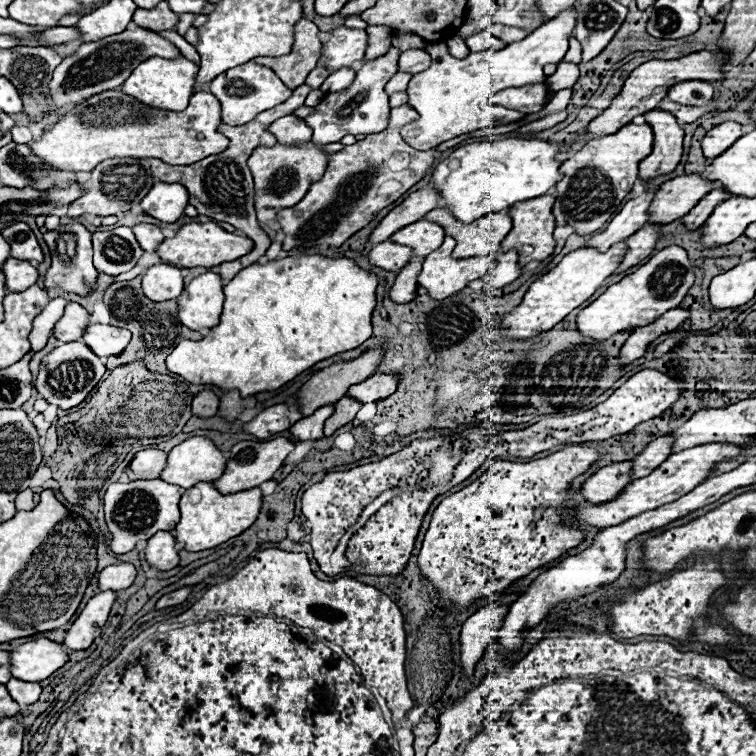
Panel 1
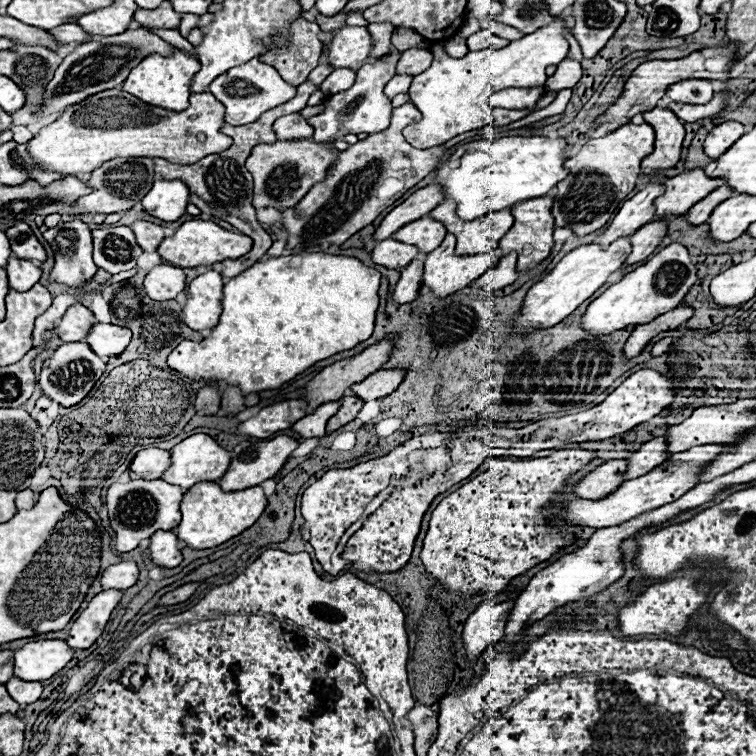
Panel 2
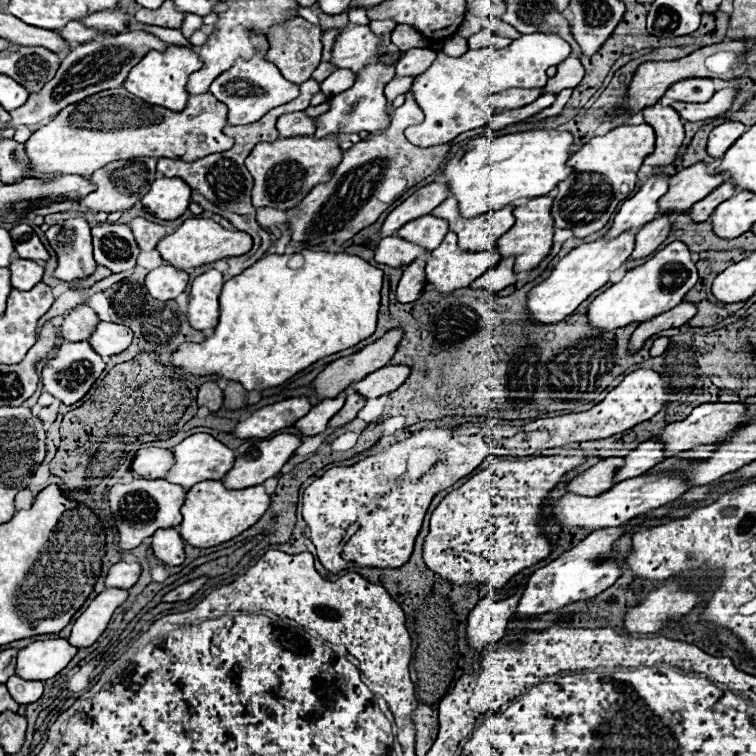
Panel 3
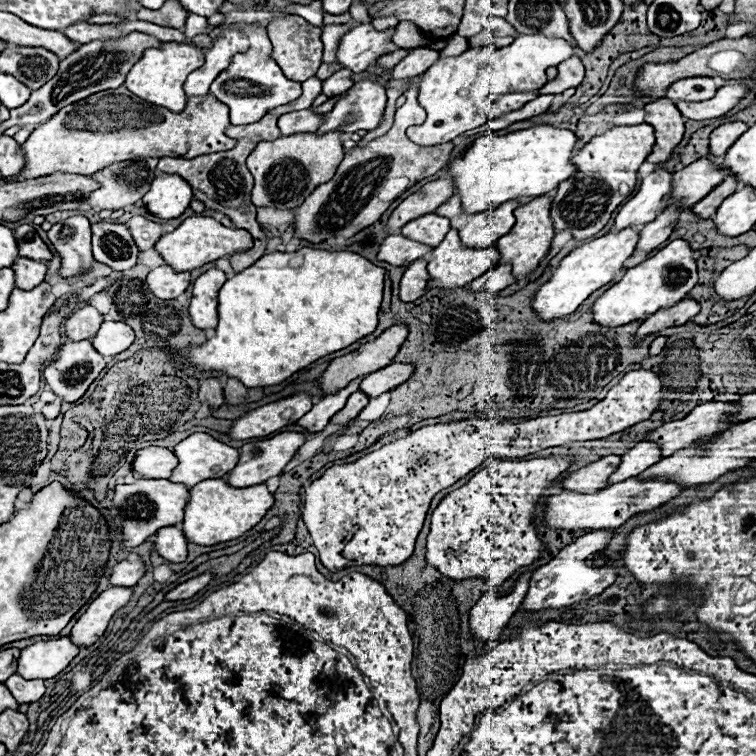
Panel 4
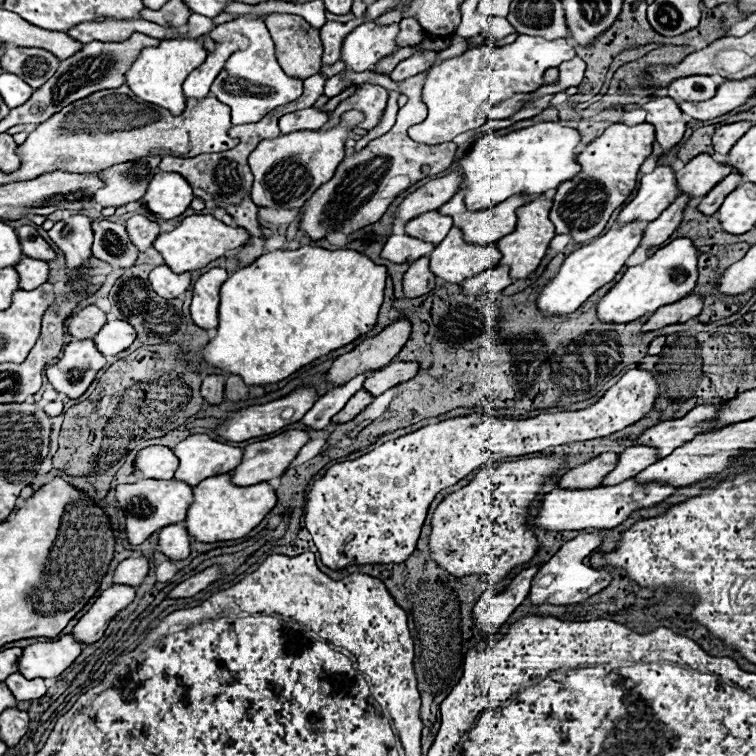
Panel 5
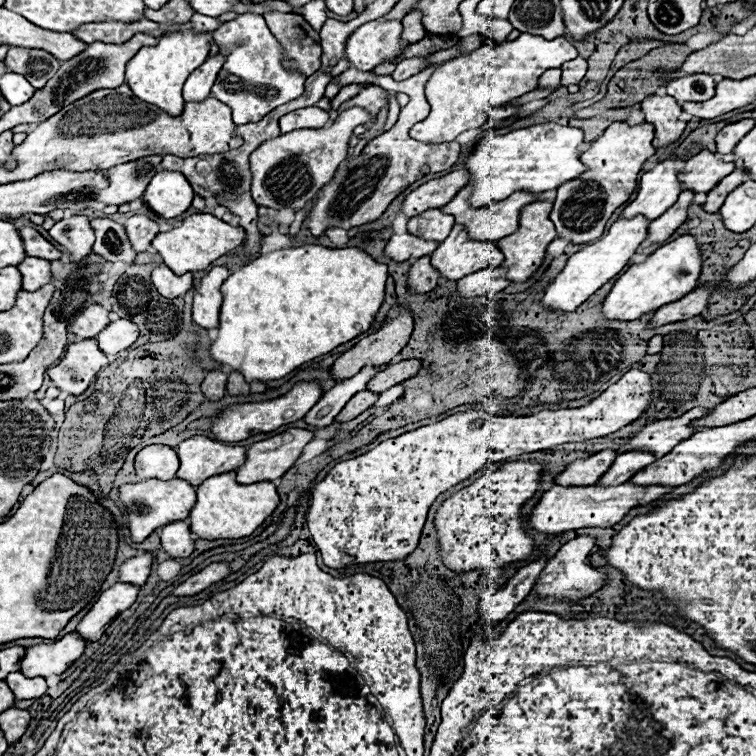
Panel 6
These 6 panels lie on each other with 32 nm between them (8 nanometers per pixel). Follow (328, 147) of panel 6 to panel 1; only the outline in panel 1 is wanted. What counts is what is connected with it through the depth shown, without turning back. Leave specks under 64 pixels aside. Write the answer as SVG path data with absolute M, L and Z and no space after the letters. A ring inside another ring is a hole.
M304 142L300 146L286 146L286 144L274 144L274 146L258 146L252 156L248 158L248 168L254 176L254 192L256 208L292 208L302 200L302 196L308 192L308 188L318 182L324 176L324 170L328 166L330 154L322 150L322 146Z

